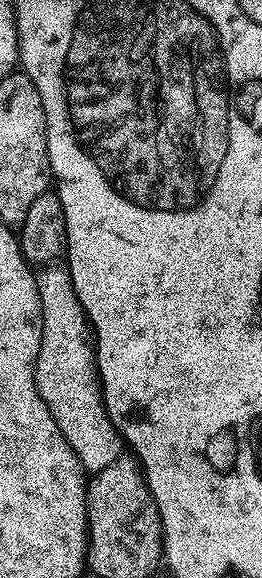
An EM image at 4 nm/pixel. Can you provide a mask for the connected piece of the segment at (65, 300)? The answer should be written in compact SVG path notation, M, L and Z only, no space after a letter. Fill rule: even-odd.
M46 267L37 274L42 308L42 350L38 352L34 378L44 403L52 411L52 419L56 419L56 427L60 427L64 439L68 439L68 447L76 451L87 474L97 475L106 467L112 467L112 463L123 456L124 442L102 402L102 385L98 382L98 364L94 358L92 330L86 313L80 307L80 299L76 299L69 272L62 267L54 268L58 267Z

